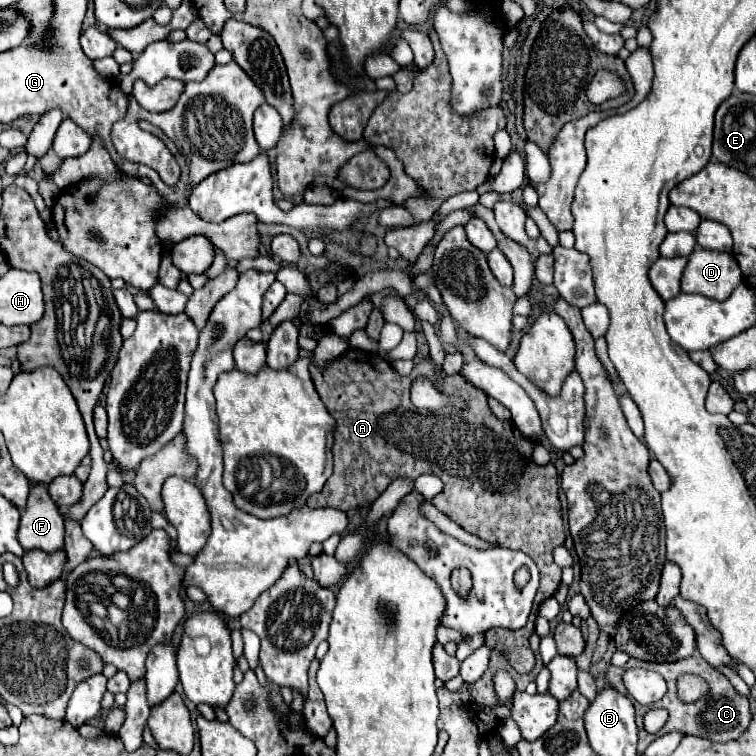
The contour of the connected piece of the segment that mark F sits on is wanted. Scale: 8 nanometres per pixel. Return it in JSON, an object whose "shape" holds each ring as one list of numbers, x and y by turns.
{"shape":[[43,484,31,486,29,500,25,510,21,512,21,524,19,524,19,544,25,550,45,550,55,552,63,548,63,516,59,514,59,508,51,500,47,488]]}

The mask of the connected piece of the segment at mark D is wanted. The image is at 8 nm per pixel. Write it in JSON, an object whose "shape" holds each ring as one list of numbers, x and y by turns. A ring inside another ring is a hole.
{"shape":[[695,248,681,278,681,292,725,300,741,282,743,276,733,254]]}

